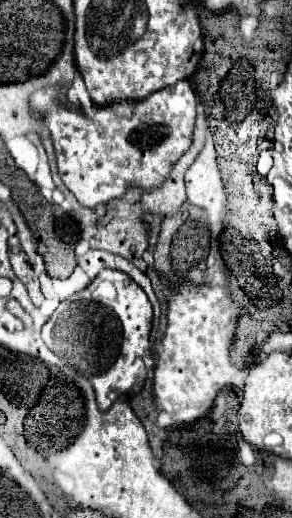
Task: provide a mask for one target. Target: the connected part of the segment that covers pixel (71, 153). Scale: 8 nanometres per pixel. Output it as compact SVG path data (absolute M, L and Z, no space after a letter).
M187 79L159 89L155 93L151 93L147 99L143 101L123 101L117 103L117 107L109 105L109 107L97 107L95 105L95 117L89 119L85 113L81 111L71 111L71 109L63 109L63 105L59 105L57 101L57 87L45 87L33 93L31 97L31 105L37 111L43 111L43 123L47 125L47 129L51 131L53 137L53 145L55 145L55 153L57 153L57 167L59 167L59 175L65 183L65 187L77 197L77 201L85 207L97 207L99 203L107 203L111 199L121 197L129 185L137 185L143 189L153 189L159 187L171 165L189 149L191 145L191 131L193 131L193 123L195 123L195 105L197 105L196 93Z

